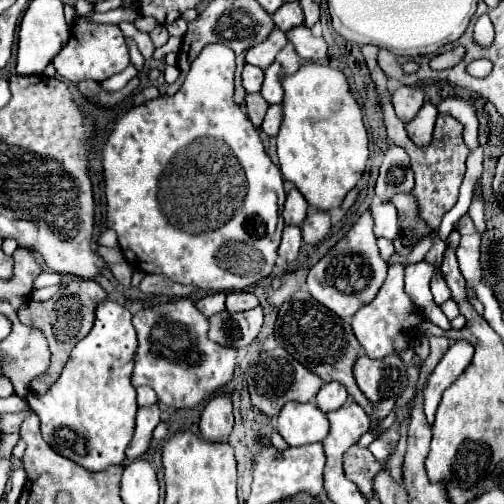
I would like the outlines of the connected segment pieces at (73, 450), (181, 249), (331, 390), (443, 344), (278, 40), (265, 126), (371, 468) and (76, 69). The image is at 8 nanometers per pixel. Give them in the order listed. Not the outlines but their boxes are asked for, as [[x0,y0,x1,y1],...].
[[28,298,138,472],[102,44,284,294],[316,382,348,412],[416,336,448,391],[246,28,288,68],[262,104,282,136],[344,444,382,498],[52,18,130,82]]

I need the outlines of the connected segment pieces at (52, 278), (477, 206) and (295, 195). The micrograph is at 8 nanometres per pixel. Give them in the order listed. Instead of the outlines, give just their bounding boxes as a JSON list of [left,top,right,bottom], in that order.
[[34,272,62,288],[468,196,484,234],[284,188,308,226]]

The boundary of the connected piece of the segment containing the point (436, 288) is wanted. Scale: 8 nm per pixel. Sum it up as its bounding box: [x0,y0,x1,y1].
[430,270,452,306]

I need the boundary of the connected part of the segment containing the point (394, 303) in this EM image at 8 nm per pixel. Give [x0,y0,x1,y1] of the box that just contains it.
[352,266,424,360]

